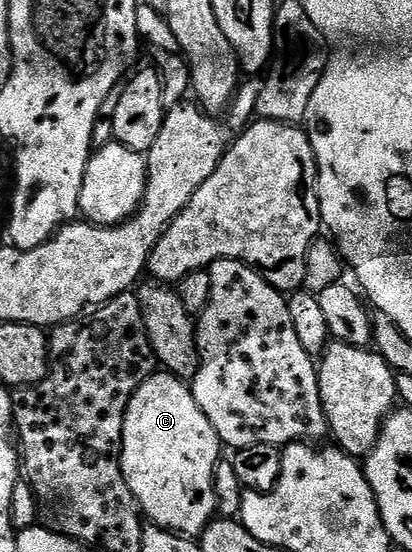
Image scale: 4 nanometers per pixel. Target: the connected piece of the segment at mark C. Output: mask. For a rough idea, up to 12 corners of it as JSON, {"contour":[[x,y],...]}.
{"contour":[[155,372],[124,416],[122,471],[153,525],[198,536],[224,447],[193,389]]}

